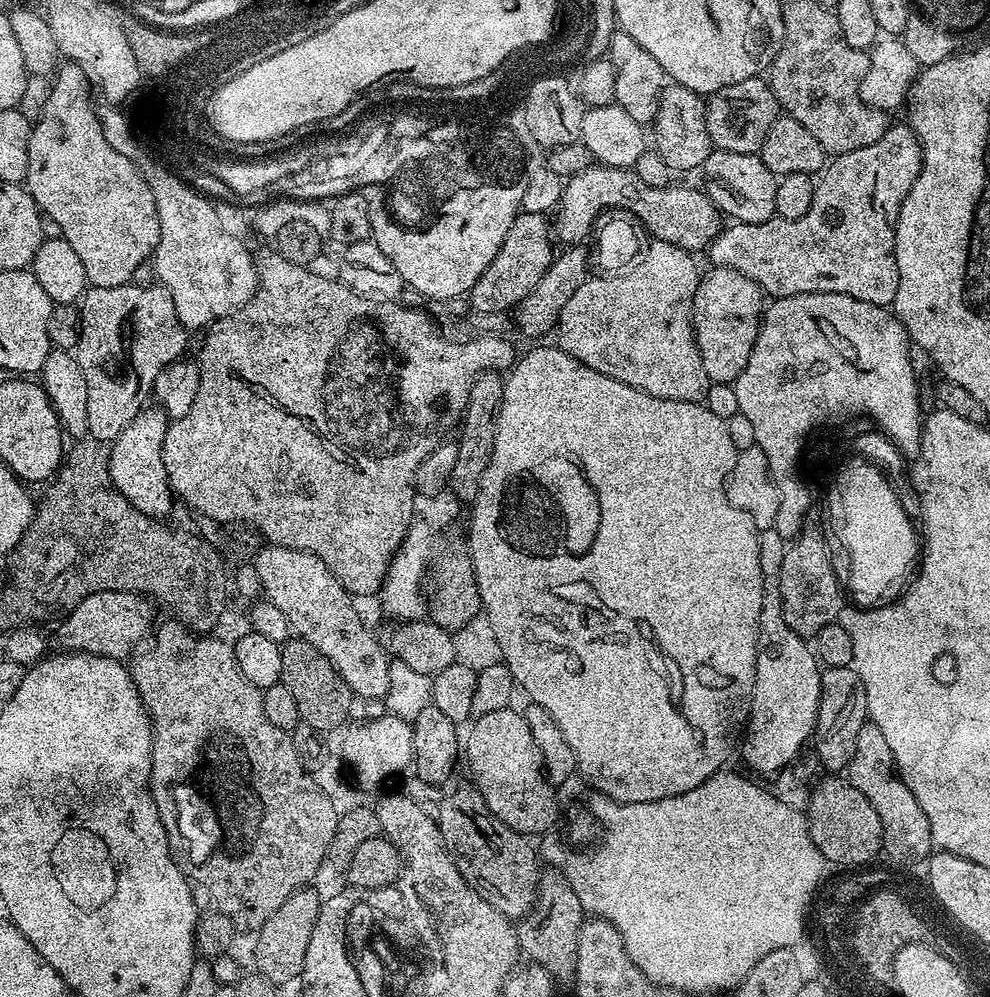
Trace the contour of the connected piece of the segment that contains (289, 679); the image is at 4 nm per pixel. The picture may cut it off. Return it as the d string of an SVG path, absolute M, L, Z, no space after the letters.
M299 638L289 639L288 643L281 647L280 653L280 683L285 684L294 694L298 712L307 716L309 723L315 724L316 727L328 728L339 724L341 717L347 712L348 696L352 691L350 686L346 686L342 674L338 674L338 670L332 665L330 658L326 658L322 650L310 646L310 642Z

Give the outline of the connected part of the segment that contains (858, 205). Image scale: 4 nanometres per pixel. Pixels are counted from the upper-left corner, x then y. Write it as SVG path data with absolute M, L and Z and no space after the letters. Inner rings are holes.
M893 123L886 134L878 138L878 142L870 142L870 146L862 146L862 150L850 150L835 157L823 169L816 186L814 202L810 210L802 214L802 218L773 218L761 224L729 223L721 227L720 233L713 238L706 249L706 255L713 260L713 265L738 270L738 274L757 284L761 293L772 298L807 292L833 292L858 298L862 302L891 306L898 294L900 277L894 254L898 214L923 164L924 152L920 148L920 139L912 133L907 123Z

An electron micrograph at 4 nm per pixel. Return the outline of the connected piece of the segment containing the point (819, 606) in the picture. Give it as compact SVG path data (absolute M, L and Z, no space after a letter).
M805 527L785 548L788 549L780 560L780 568L778 567L784 617L790 630L805 638L815 638L822 626L837 623L840 619L840 610L846 604L846 596L844 600L840 593L842 580L841 577L840 580L836 577L836 568L832 565L828 544L818 529Z

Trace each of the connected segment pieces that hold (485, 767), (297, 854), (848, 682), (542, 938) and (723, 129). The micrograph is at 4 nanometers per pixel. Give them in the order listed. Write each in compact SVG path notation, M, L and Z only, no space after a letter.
M509 706L502 710L493 710L491 714L482 714L481 716L475 717L475 719L471 721L470 727L472 727L472 729L469 730L468 736L466 732L466 739L462 744L462 752L466 757L466 760L468 756L468 772L472 775L472 777L470 777L471 783L482 794L486 806L490 806L490 810L493 814L495 814L495 816L497 816L502 822L506 822L506 826L510 826L510 830L520 832L522 835L529 838L537 838L536 836L542 835L543 832L550 831L551 828L555 826L556 819L560 816L560 804L556 801L557 789L550 781L548 781L548 775L544 773L542 754L539 752L538 746L534 743L533 736L530 735L530 726L526 726L526 718L524 717L523 711L517 710L517 712L515 712L514 709L515 707Z
M171 619L155 629L154 639L143 649L145 652L130 664L132 681L152 722L152 797L166 825L176 820L169 800L170 784L176 785L177 780L200 780L208 788L208 796L220 808L220 820L224 820L228 839L223 855L204 868L204 880L210 886L206 896L216 903L215 911L226 914L237 929L259 930L266 918L312 875L332 837L335 824L332 807L313 787L312 780L303 778L292 745L265 720L260 706L264 693L242 674L235 647L229 641L227 644L219 640L216 634L194 632L179 619Z
M824 668L820 674L820 701L816 728L812 731L811 751L821 769L828 774L840 774L847 769L854 754L858 730L869 723L866 690L855 668Z
M556 870L545 871L536 888L536 903L532 905L532 911L515 925L520 952L528 955L527 959L531 963L552 973L557 981L564 980L567 976L569 979L576 971L578 942L585 919L582 902L578 902L578 894L574 894L565 876Z
M755 76L746 78L746 82L734 82L734 86L726 86L713 92L706 100L706 130L712 139L713 149L734 154L759 153L762 142L766 142L766 134L770 134L770 126L782 115L778 98L772 93L772 87L767 79Z

